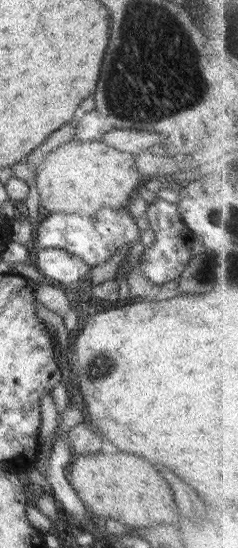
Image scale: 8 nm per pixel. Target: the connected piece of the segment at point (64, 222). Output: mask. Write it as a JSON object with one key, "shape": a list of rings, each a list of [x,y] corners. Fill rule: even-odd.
{"shape":[[[126,206],[111,209],[104,207],[93,217],[88,215],[65,215],[65,213],[46,214],[41,221],[41,225],[36,228],[39,248],[51,247],[53,249],[63,249],[80,257],[91,267],[102,265],[119,249],[129,248],[135,240],[139,238],[139,230],[135,220],[131,218],[132,212],[127,214]]]}

